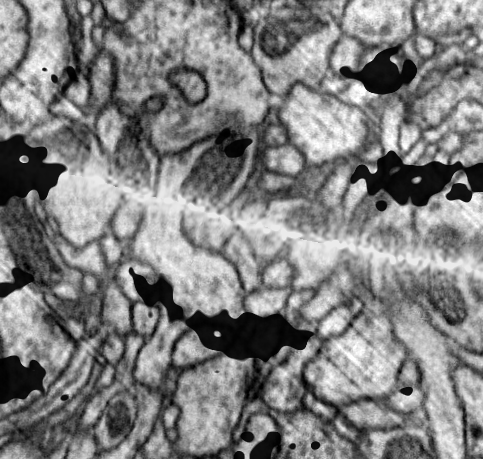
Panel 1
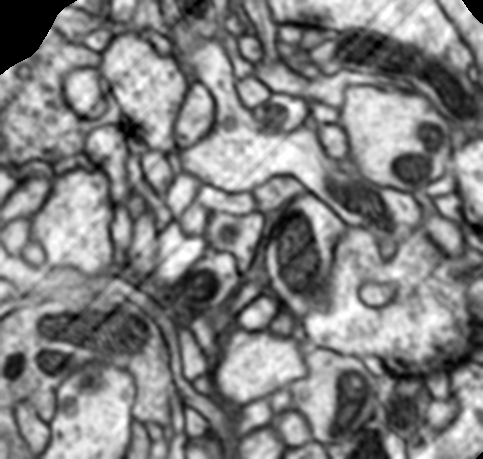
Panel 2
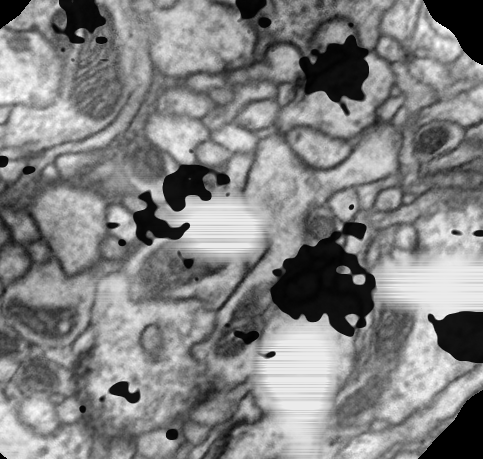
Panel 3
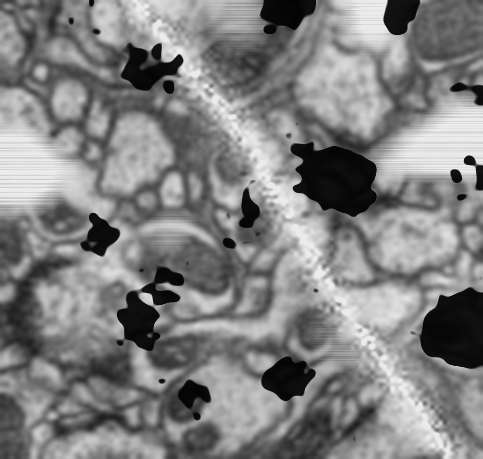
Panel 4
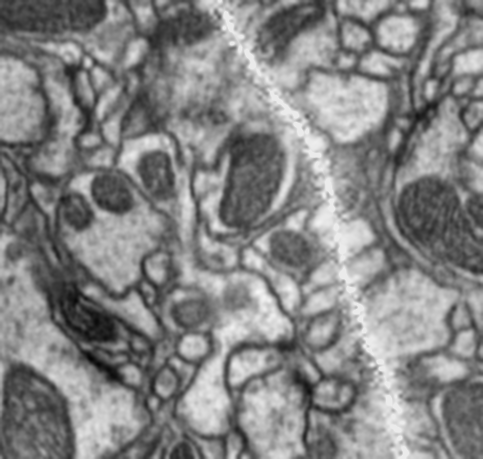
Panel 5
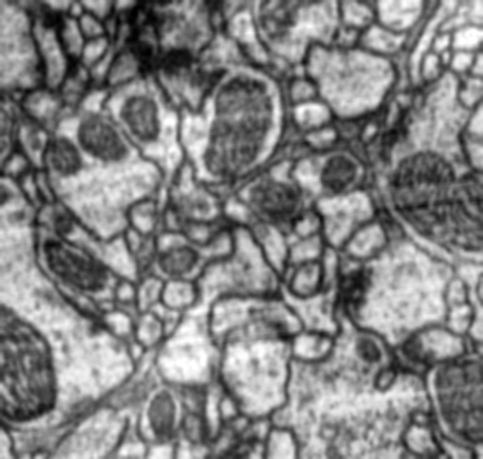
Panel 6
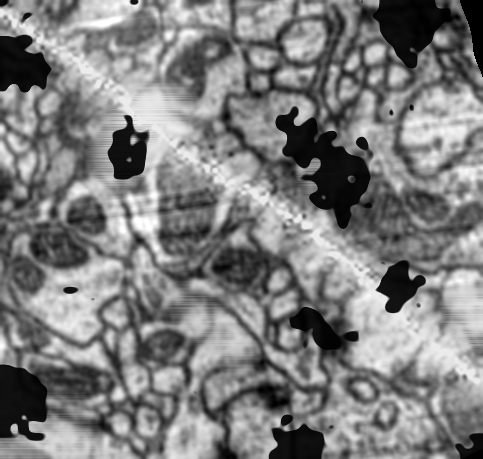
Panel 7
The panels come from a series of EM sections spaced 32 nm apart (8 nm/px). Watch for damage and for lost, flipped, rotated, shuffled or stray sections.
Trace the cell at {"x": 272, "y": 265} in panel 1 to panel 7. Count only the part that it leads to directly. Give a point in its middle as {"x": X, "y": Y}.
{"x": 279, "y": 280}

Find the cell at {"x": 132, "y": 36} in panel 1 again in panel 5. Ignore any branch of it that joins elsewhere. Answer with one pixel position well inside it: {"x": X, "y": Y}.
{"x": 199, "y": 77}

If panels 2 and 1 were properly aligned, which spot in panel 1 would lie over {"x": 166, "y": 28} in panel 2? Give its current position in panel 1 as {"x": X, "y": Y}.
{"x": 154, "y": 424}

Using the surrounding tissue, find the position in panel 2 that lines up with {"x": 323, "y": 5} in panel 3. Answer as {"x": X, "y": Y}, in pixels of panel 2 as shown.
{"x": 52, "y": 101}

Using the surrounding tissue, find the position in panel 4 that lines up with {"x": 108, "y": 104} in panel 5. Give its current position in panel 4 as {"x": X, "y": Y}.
{"x": 96, "y": 398}

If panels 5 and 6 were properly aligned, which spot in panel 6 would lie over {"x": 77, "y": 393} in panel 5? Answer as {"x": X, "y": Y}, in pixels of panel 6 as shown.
{"x": 58, "y": 338}

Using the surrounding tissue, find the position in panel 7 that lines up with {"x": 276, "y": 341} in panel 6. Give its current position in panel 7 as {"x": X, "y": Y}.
{"x": 271, "y": 403}

